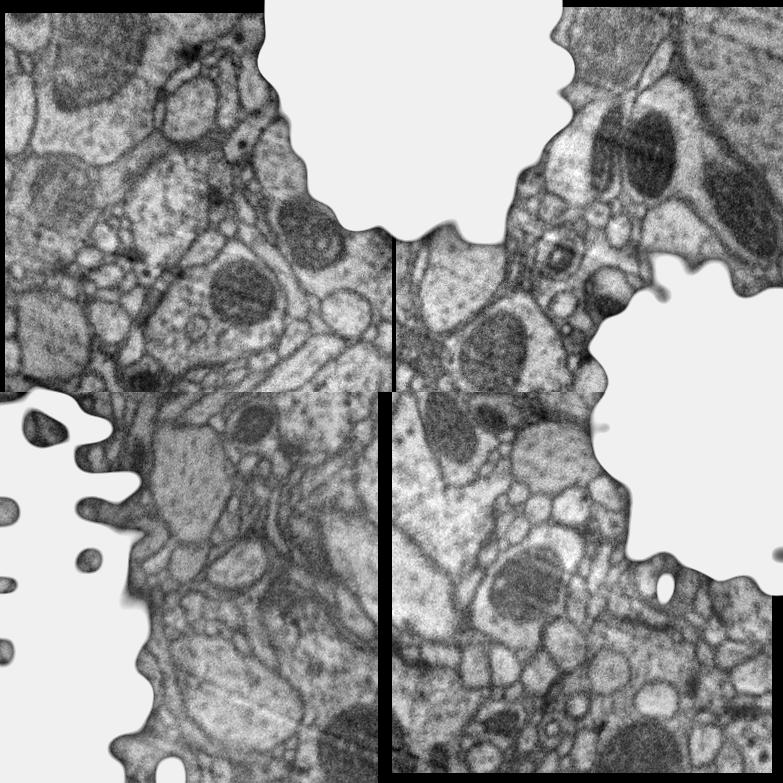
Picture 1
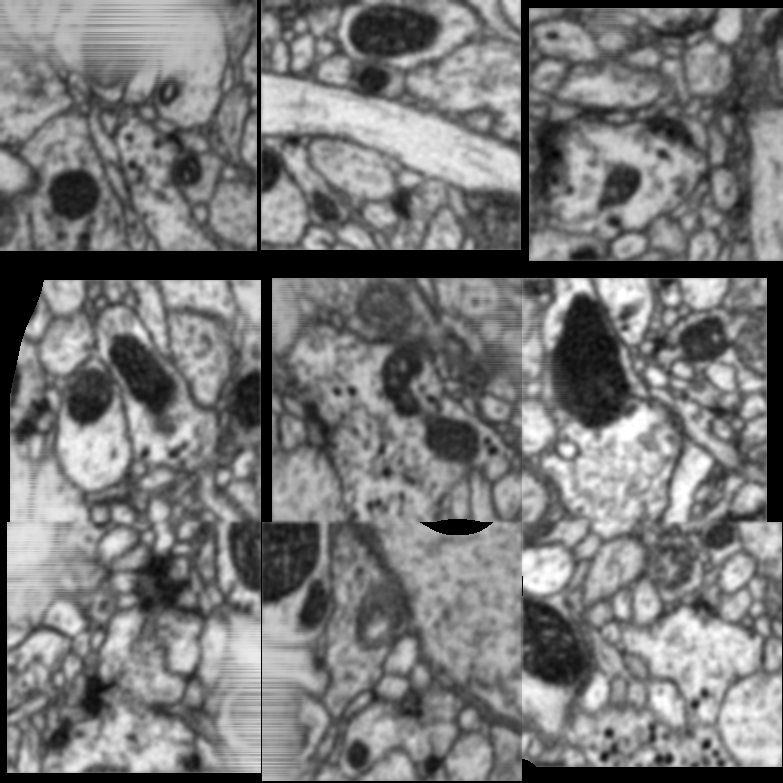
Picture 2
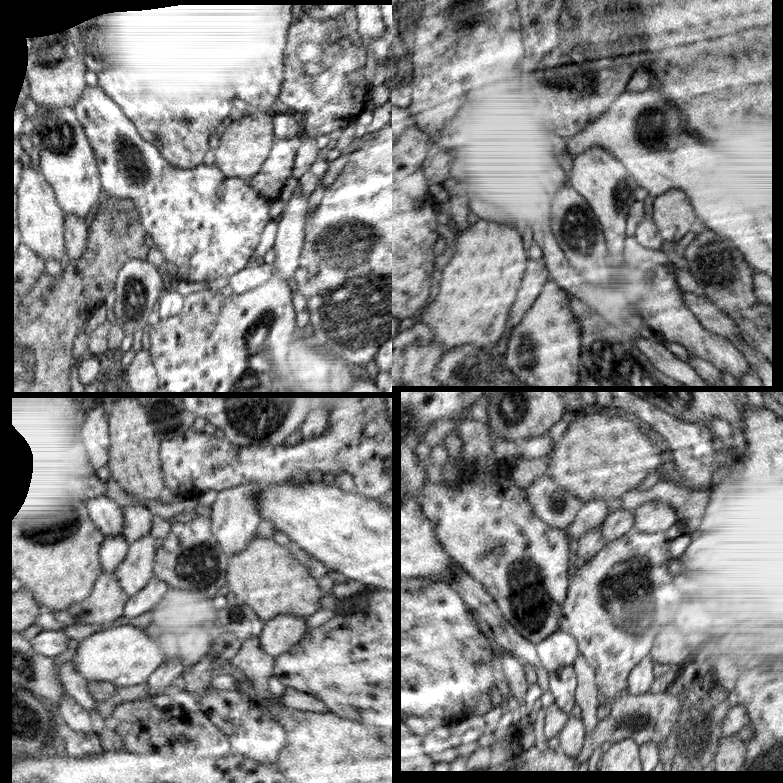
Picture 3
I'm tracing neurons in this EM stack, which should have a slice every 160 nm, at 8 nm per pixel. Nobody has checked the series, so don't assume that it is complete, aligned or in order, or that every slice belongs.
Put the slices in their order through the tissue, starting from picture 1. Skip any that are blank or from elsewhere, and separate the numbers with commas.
1, 3, 2

